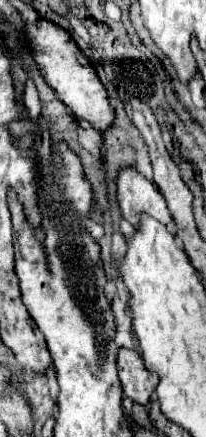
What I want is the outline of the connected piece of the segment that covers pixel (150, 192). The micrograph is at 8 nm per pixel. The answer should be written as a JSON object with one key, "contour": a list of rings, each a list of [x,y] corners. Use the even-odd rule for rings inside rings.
{"contour":[[[123,168],[117,178],[117,200],[121,206],[123,218],[137,230],[137,224],[141,222],[141,214],[147,214],[161,224],[169,226],[169,232],[175,234],[173,216],[165,204],[165,198],[161,192],[153,186],[151,180],[147,180],[143,174],[139,174],[135,168]]]}

